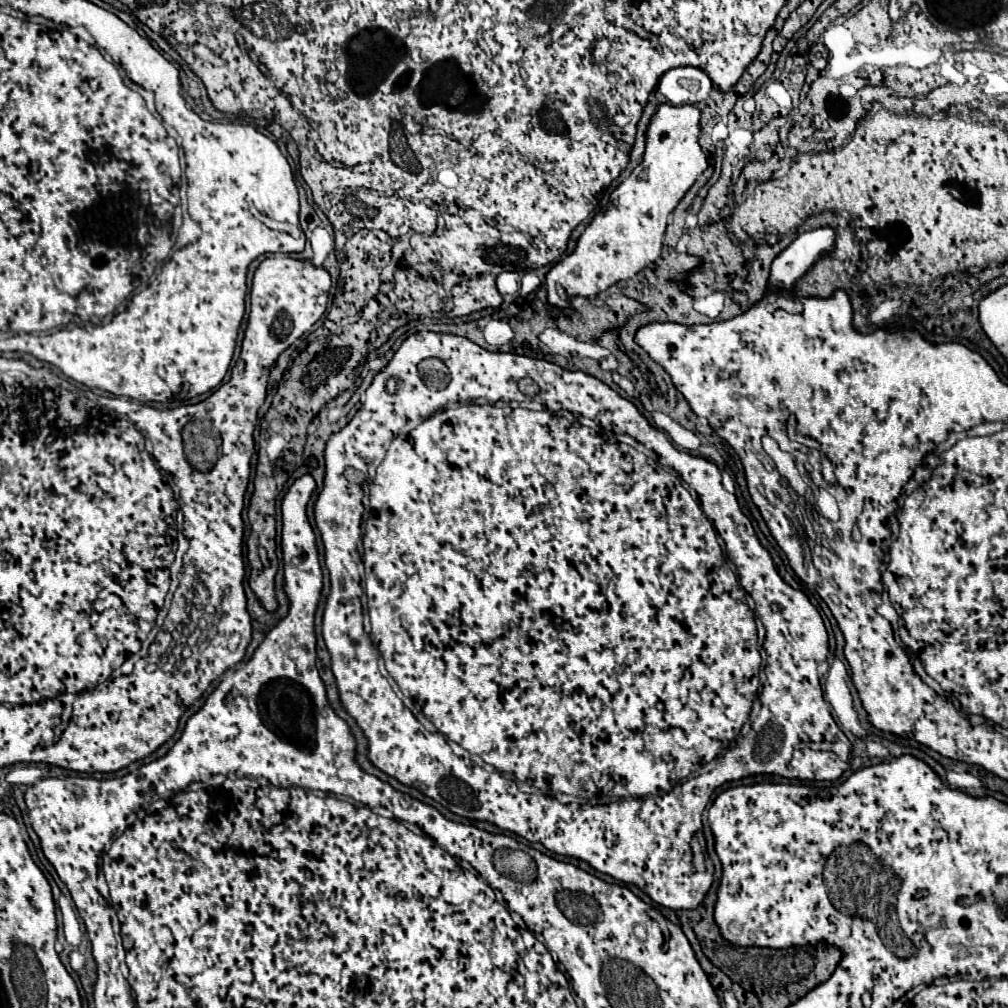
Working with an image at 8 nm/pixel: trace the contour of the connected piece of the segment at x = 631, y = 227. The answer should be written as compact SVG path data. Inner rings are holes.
M659 103L657 111L653 113L647 133L645 133L645 155L641 165L633 169L633 173L613 191L613 199L619 199L619 205L609 205L603 213L597 213L593 221L587 225L583 235L577 241L575 251L555 263L551 271L545 277L545 289L547 289L547 299L555 307L569 307L569 299L575 295L581 295L585 299L595 297L597 293L605 291L609 285L629 279L637 275L641 269L645 269L649 263L659 259L661 247L663 247L663 235L667 227L667 217L675 211L683 195L691 189L691 185L701 177L701 173L709 167L707 155L701 149L699 143L701 135L701 111L695 105L669 105L669 103Z

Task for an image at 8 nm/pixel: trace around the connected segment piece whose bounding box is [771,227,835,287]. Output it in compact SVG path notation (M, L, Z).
M821 227L801 233L771 265L771 287L793 287L793 283L811 269L823 251L831 251L835 231Z

